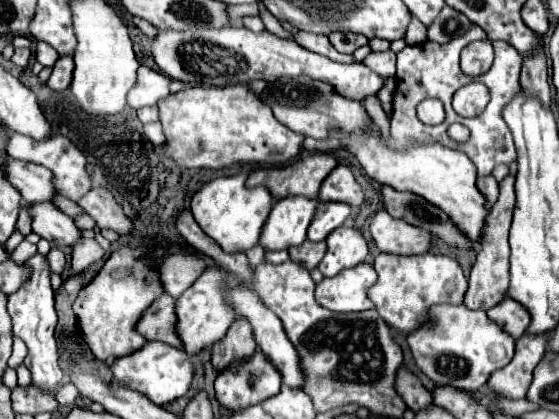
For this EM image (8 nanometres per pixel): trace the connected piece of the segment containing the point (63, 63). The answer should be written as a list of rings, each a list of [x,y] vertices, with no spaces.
[[[60,57],[52,69],[52,75],[50,79],[46,81],[46,85],[52,89],[52,91],[64,91],[70,81],[72,81],[72,71],[74,71],[74,61],[72,57]]]

